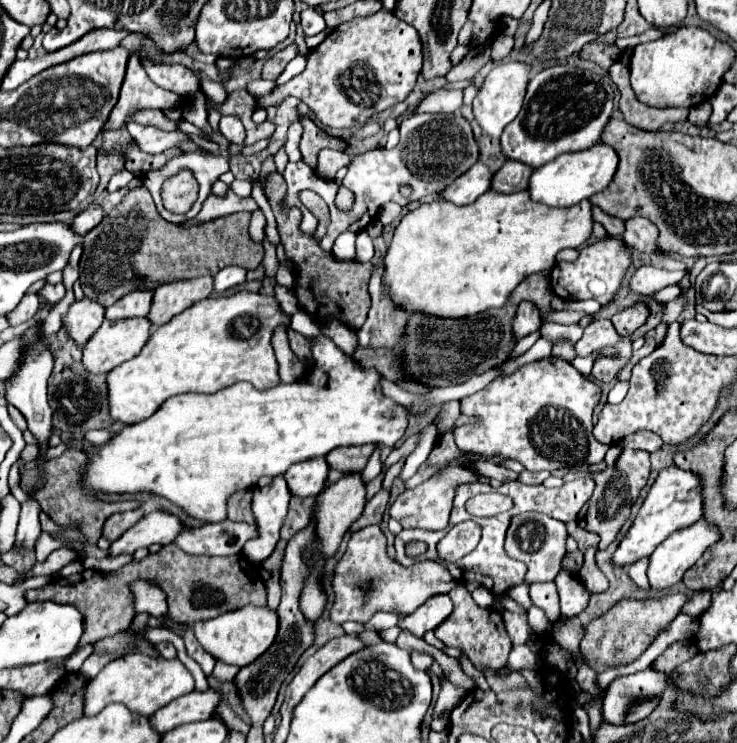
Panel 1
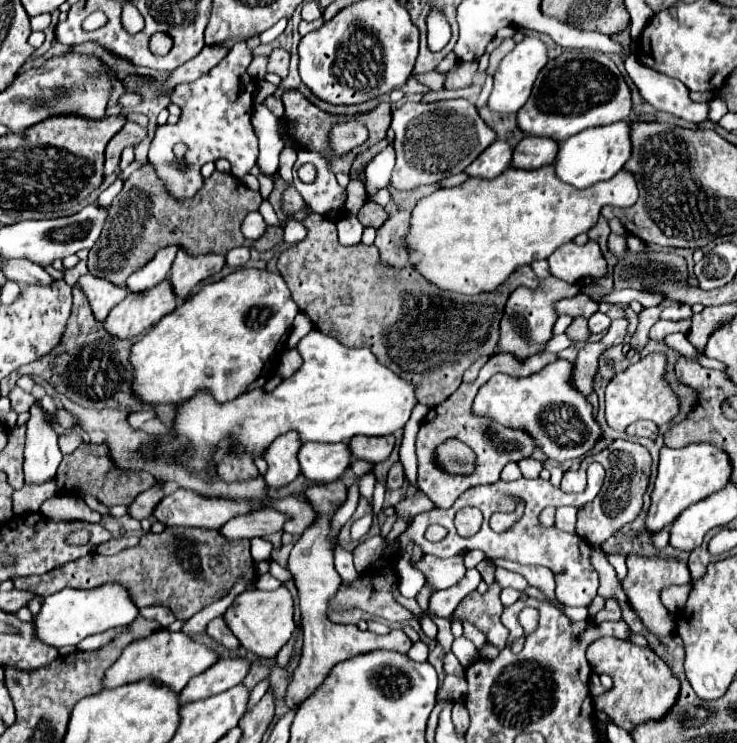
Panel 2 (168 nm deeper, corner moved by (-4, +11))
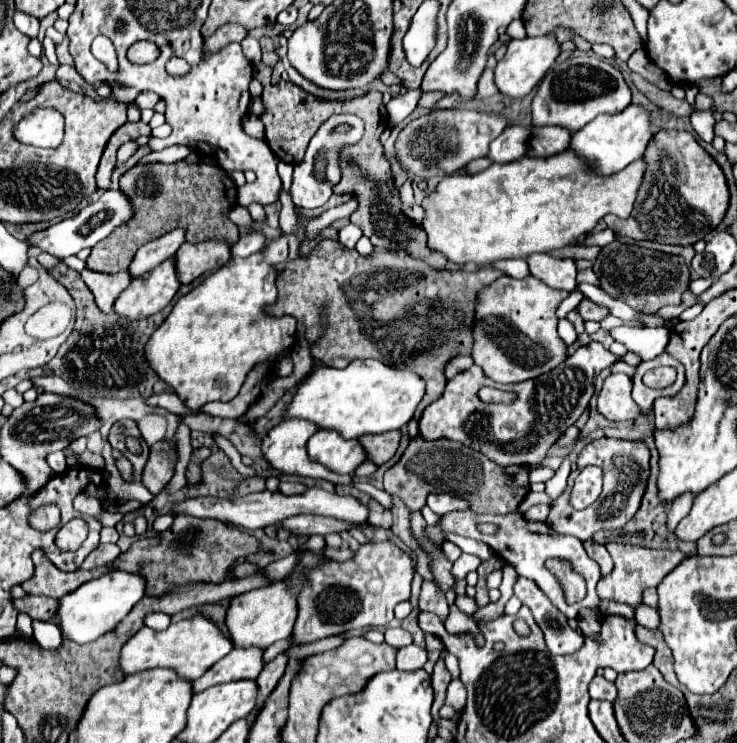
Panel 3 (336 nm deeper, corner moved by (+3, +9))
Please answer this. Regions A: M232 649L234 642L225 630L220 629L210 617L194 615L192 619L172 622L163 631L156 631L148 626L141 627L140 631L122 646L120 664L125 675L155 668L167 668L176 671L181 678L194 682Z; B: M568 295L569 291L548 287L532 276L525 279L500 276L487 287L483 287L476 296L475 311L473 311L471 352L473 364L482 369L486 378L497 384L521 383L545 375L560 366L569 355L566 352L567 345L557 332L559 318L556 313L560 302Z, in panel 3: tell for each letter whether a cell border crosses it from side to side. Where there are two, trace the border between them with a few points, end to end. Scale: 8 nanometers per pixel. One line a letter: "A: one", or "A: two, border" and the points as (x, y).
A: one
B: one

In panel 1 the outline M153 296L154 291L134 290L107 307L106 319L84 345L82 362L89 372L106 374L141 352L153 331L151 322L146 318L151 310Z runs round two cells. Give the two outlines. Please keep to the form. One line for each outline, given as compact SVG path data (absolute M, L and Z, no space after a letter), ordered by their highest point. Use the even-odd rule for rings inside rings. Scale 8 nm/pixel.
M134 290L106 309L106 319L123 320L146 317L151 310L154 291Z
M127 318L123 320L104 319L97 332L91 336L83 349L82 362L85 368L92 374L106 374L111 372L116 366L120 366L135 357L143 346L147 344L153 331L153 327L149 319Z

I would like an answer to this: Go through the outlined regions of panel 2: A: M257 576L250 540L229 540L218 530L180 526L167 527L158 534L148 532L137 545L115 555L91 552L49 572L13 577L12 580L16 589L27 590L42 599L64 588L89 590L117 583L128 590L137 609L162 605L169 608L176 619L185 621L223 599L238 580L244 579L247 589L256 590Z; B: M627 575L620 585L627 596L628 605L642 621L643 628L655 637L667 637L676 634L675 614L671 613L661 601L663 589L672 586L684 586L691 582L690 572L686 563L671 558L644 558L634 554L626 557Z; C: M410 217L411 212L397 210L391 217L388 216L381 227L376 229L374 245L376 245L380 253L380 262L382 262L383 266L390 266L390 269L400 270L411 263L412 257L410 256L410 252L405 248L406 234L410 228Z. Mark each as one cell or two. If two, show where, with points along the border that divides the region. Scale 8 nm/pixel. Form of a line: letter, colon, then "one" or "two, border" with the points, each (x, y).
A: one
B: one
C: one

